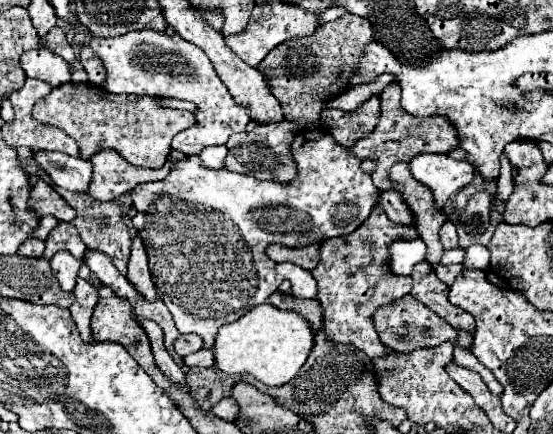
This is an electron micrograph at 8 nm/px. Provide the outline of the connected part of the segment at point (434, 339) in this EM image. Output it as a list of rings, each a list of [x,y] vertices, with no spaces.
[[[404,295],[400,299],[396,299],[394,303],[388,303],[380,309],[376,309],[372,315],[372,321],[378,331],[380,341],[398,353],[408,353],[408,351],[414,351],[420,347],[436,347],[446,341],[454,343],[458,339],[456,329],[452,329],[442,317],[434,315],[430,309],[426,309],[422,303],[418,303],[412,295]]]

